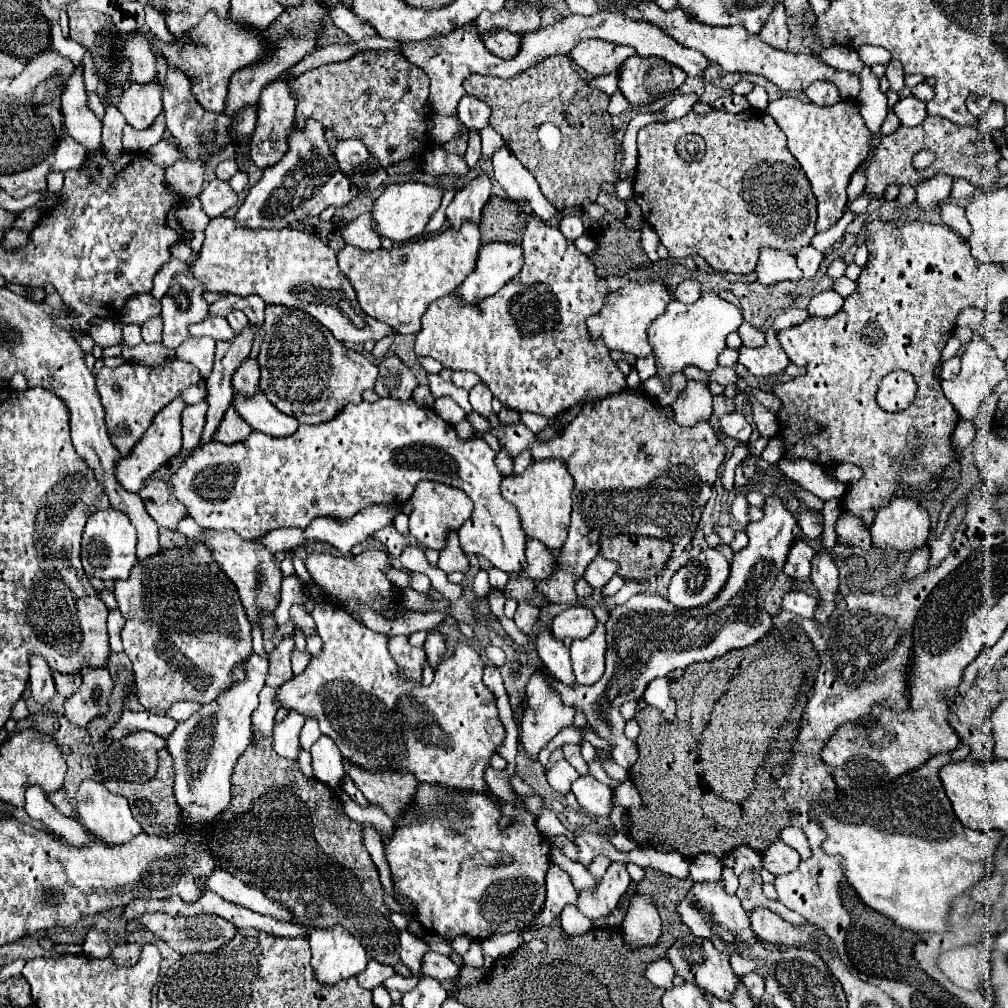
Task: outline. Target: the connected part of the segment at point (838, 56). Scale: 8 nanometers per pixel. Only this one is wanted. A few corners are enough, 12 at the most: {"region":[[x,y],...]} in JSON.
{"region":[[831,46],[819,56],[837,71],[858,75],[866,66],[857,50]]}

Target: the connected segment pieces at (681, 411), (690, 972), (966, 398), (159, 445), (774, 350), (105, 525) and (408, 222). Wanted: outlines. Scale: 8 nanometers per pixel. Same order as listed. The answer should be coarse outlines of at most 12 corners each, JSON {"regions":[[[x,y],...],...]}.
{"regions":[[[689,380],[669,404],[673,422],[691,428],[711,418],[711,394]],[[692,934],[677,940],[677,974],[731,1000],[741,978],[729,956]],[[985,338],[967,344],[957,380],[941,386],[961,420],[1007,378]],[[175,398],[133,450],[115,464],[127,492],[139,492],[161,464],[181,452]],[[775,330],[765,332],[767,344],[743,346],[739,362],[751,374],[769,378],[790,363]],[[115,508],[89,516],[81,560],[89,576],[125,580],[135,528]],[[391,184],[375,200],[375,232],[393,242],[423,234],[443,192]]]}

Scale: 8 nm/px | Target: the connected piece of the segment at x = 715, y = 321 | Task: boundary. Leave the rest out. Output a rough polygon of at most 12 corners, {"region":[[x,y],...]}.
{"region":[[705,292],[647,328],[657,378],[713,372],[741,308]]}

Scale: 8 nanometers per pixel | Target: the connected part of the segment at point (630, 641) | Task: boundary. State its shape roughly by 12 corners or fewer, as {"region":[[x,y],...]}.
{"region":[[777,496],[746,527],[715,604],[631,596],[605,622],[605,674],[571,690],[629,770],[623,702],[767,636],[763,606],[803,534]]}

